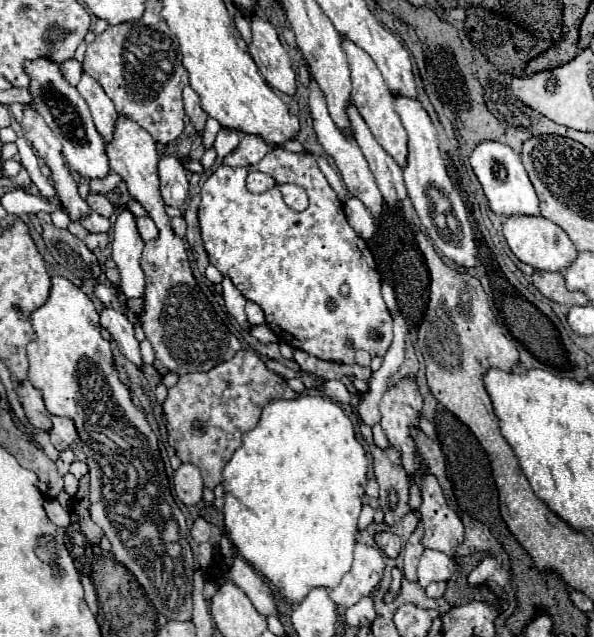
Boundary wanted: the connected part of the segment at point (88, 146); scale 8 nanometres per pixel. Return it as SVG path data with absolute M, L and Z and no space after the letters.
M37 59L35 63L27 63L27 73L31 77L29 91L33 93L33 103L37 105L37 111L47 121L47 125L61 139L63 155L69 163L69 169L77 171L83 177L105 177L109 173L109 159L105 155L105 143L101 135L95 131L85 99L77 93L75 87L71 87L61 77L59 65L47 59Z

